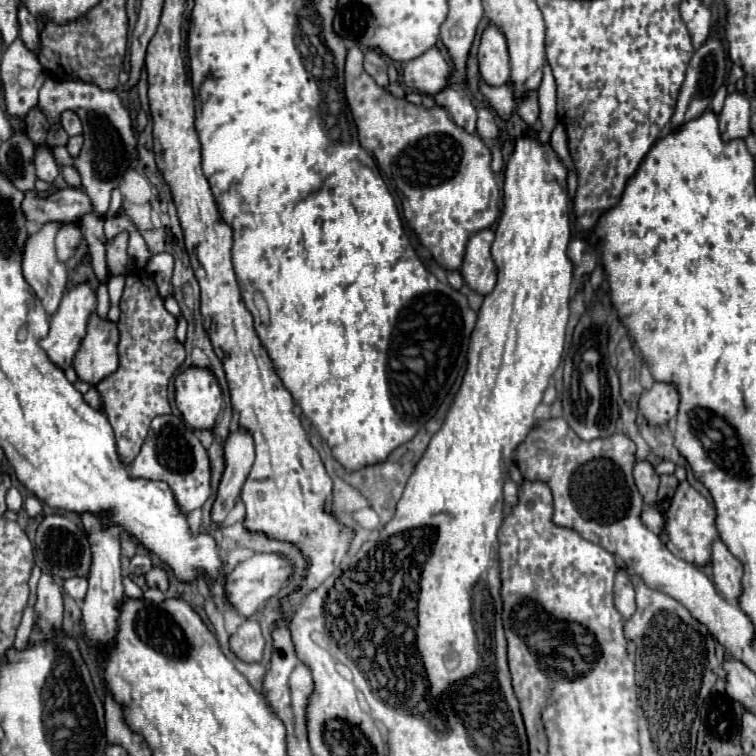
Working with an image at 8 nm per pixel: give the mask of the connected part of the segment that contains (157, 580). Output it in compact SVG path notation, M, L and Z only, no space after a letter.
M151 568L145 574L145 582L149 588L159 588L161 592L165 592L169 588L169 580L167 580L167 574L163 568Z

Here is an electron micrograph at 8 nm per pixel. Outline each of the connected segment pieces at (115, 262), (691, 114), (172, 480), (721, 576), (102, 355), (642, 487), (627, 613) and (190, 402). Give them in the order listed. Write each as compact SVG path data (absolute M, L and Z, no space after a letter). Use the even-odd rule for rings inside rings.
M121 232L119 236L115 236L113 240L109 240L106 244L107 268L109 268L111 276L125 274L125 270L129 266L127 240L129 240L129 234L127 232Z
M711 24L711 34L709 34L707 40L701 44L701 48L695 50L695 54L693 54L693 58L691 58L691 62L689 62L687 76L685 76L683 88L681 88L681 92L679 92L677 108L675 108L675 114L673 114L673 120L671 120L671 126L673 126L673 128L685 124L687 120L693 120L693 118L701 116L701 114L709 108L715 90L723 84L725 72L727 72L727 54L725 54L725 48L723 48L721 38L719 38L717 32L715 32L715 26Z
M175 414L155 416L139 456L129 464L129 472L135 478L167 482L175 492L175 500L179 500L179 508L183 508L187 514L201 508L211 496L211 466L207 450L201 446L193 430L189 430Z
M721 540L713 542L713 554L711 554L711 568L713 568L713 582L717 590L727 600L737 600L741 592L741 576L743 566L741 562L727 550L727 546Z
M93 314L87 324L87 336L83 338L83 344L73 360L77 376L87 384L97 386L103 378L113 374L119 366L117 342L117 324L101 320L97 314Z
M647 460L635 464L635 484L643 496L645 506L653 506L657 502L659 474L655 472L655 468Z
M619 570L615 578L615 608L619 610L623 620L629 620L635 612L635 590L623 570Z
M189 368L175 378L175 402L189 426L197 430L213 430L223 396L211 372Z

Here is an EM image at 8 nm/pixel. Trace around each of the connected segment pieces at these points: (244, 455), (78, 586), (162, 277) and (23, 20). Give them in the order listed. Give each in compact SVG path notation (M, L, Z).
M243 428L229 434L225 442L225 472L211 512L213 522L223 522L227 512L235 506L235 500L241 494L241 488L253 466L253 460L255 460L255 448L251 434Z
M69 578L69 580L65 580L65 584L63 584L63 588L65 588L65 592L73 598L73 600L83 600L85 598L85 592L87 592L87 580L83 580L83 578Z
M161 252L161 254L153 254L149 264L147 264L147 272L153 276L153 280L157 282L159 286L159 292L161 296L169 296L173 292L171 288L171 274L173 274L173 256L167 254L167 252Z
M19 4L17 18L19 18L19 28L21 28L21 34L19 34L21 40L27 44L27 48L37 50L37 44L39 44L39 24L37 24L37 18L31 16L23 4Z

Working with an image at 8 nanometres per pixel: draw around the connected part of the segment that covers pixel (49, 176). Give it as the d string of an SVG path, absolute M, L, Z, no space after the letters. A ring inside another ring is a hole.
M39 146L35 152L35 168L37 168L37 178L45 182L53 182L59 174L59 166L55 164L55 158L47 146Z

